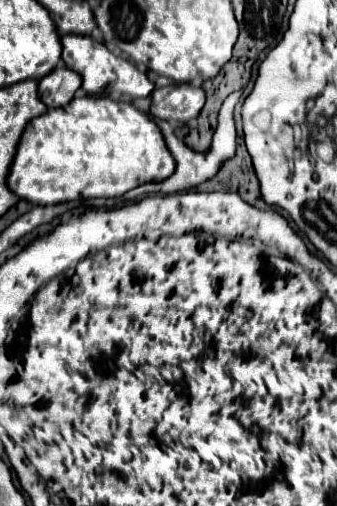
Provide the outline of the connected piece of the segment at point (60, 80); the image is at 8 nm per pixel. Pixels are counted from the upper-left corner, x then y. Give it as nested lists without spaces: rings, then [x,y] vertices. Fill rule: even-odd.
[[[59,65],[49,75],[39,79],[39,95],[41,101],[53,109],[53,107],[65,107],[81,87],[81,77],[75,71],[69,71],[69,67]]]

